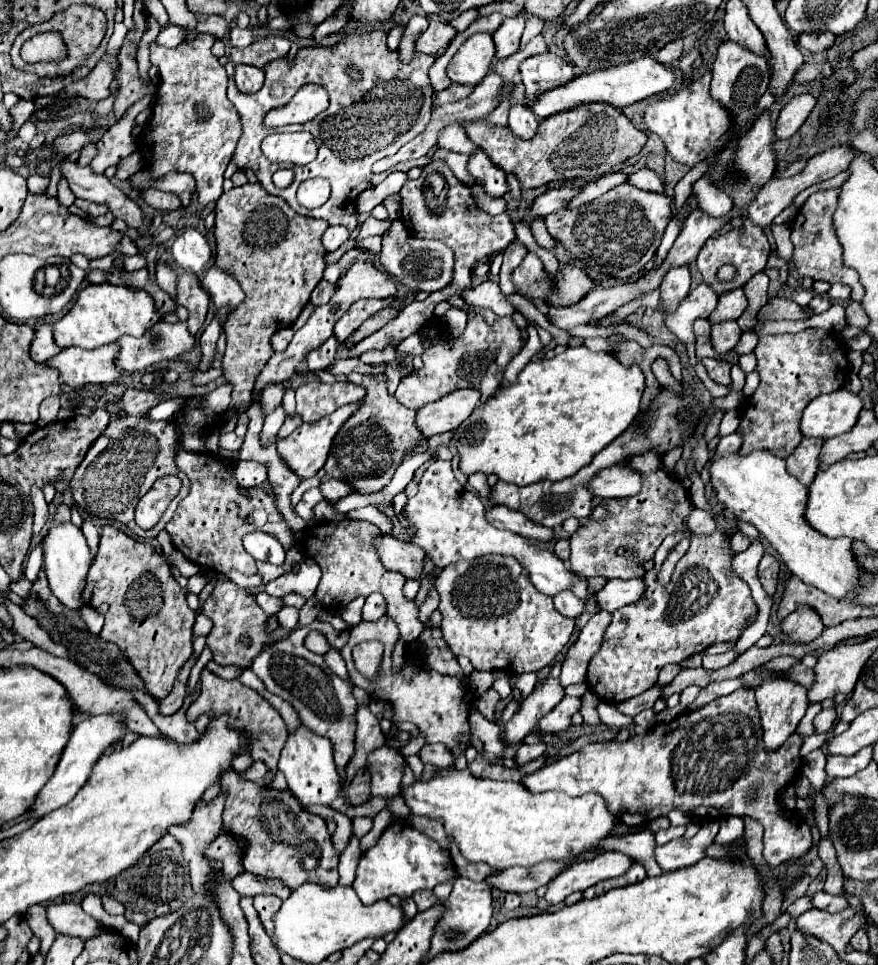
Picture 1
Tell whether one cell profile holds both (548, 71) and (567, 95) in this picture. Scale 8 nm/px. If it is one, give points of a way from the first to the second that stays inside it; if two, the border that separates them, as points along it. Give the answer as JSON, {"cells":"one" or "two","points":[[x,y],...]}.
{"cells":"two","points":[[527,97],[531,101],[536,101],[544,92],[549,92],[554,90],[554,88],[569,84],[574,80],[576,70]]}

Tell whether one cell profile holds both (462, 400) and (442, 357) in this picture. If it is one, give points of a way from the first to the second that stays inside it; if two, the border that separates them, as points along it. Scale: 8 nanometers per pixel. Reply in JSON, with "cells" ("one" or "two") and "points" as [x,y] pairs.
{"cells":"two","points":[[417,411],[426,406],[426,404],[437,402],[440,398],[464,388],[478,389],[481,392],[481,403]]}

